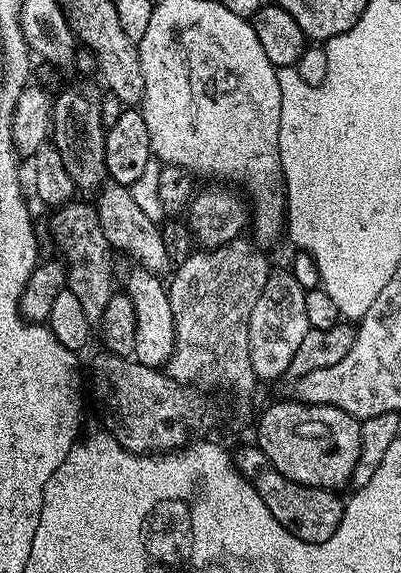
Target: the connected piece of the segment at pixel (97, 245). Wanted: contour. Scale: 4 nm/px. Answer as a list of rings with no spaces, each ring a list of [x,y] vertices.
[[[73,199],[55,210],[52,217],[52,237],[61,249],[62,260],[68,267],[66,288],[82,303],[82,315],[90,323],[104,320],[106,303],[110,303],[114,292],[112,286],[112,256],[114,250],[108,244],[106,235],[102,235],[102,223],[96,214],[95,204],[88,205],[81,199]]]

